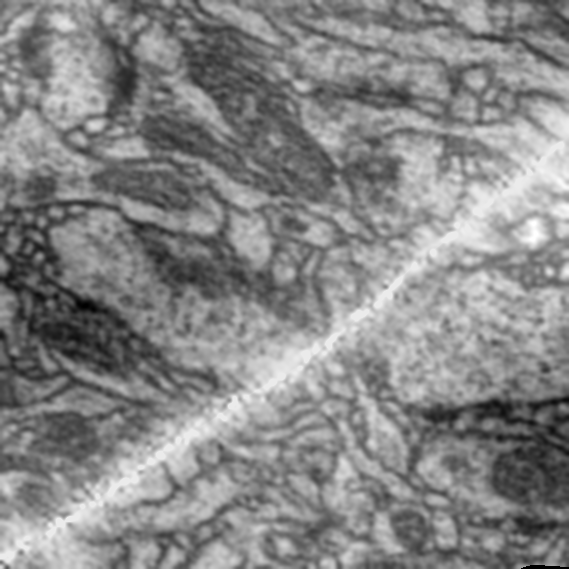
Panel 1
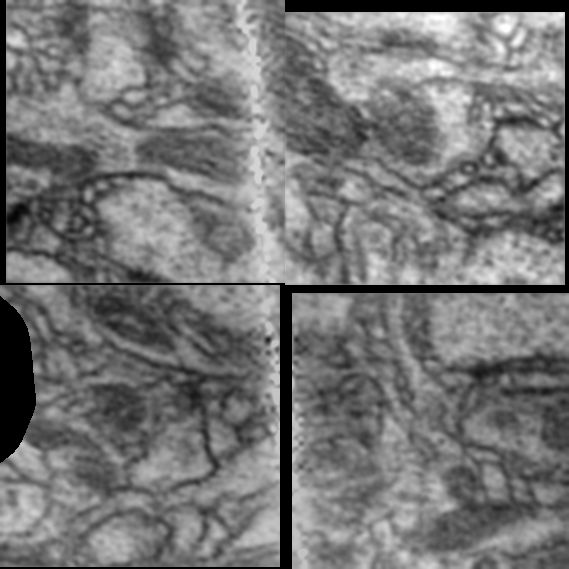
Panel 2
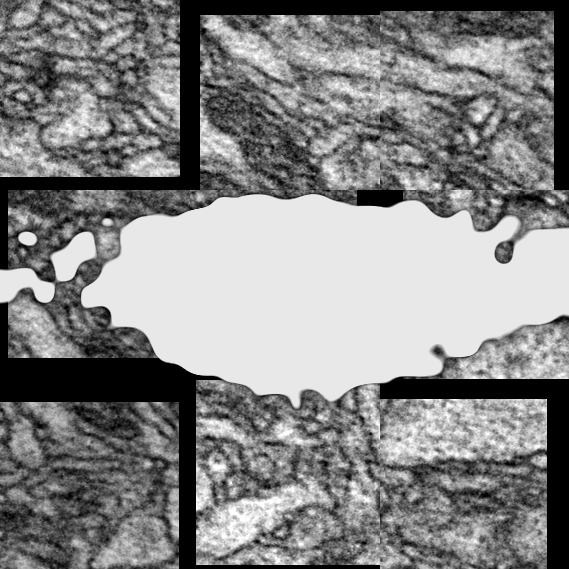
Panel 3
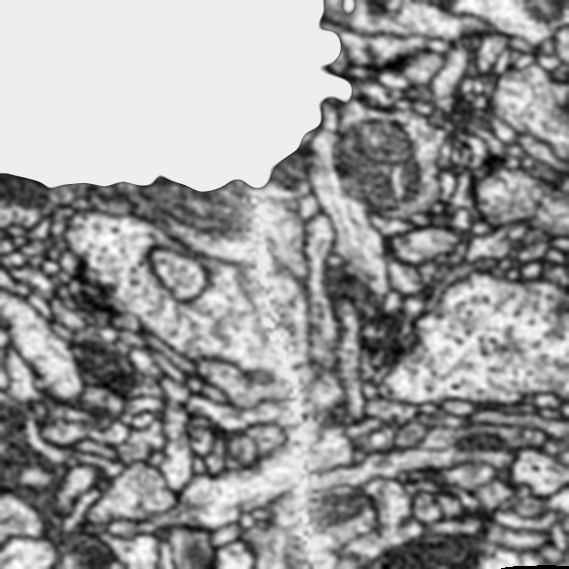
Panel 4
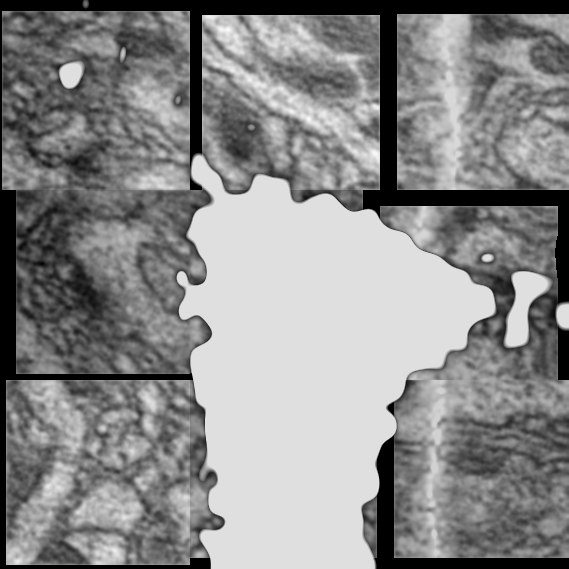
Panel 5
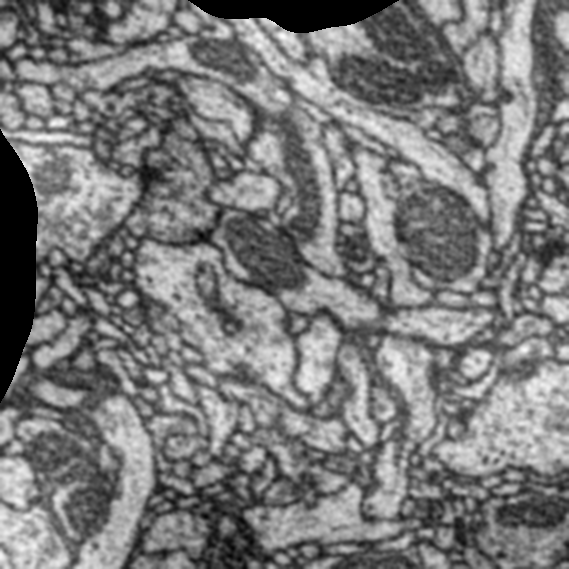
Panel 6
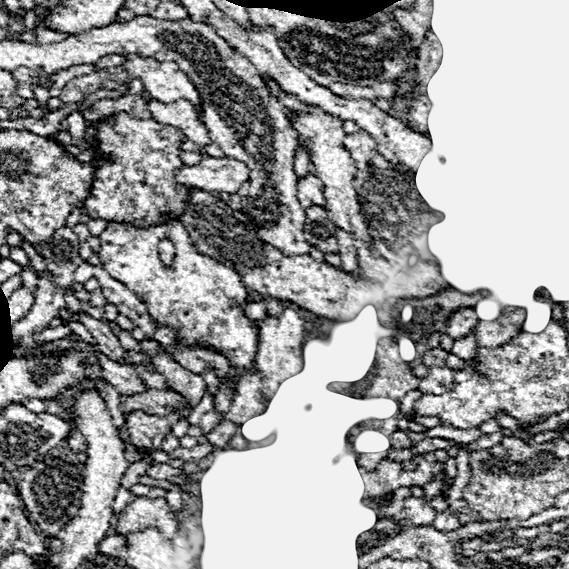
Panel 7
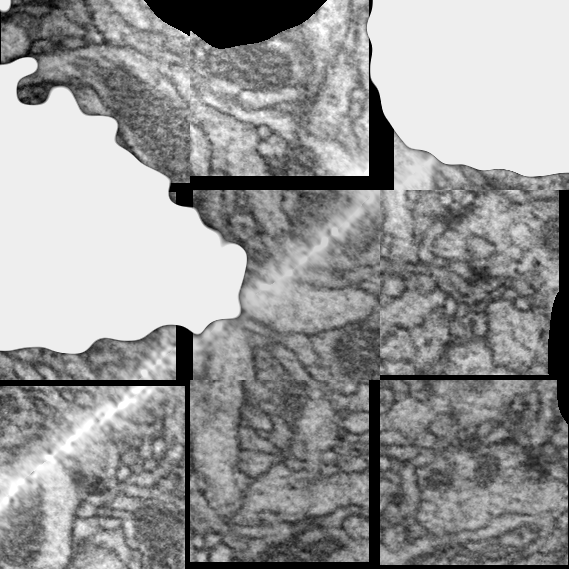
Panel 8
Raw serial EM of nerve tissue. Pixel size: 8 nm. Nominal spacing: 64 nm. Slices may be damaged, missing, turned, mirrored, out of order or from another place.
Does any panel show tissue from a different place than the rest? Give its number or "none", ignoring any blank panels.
none

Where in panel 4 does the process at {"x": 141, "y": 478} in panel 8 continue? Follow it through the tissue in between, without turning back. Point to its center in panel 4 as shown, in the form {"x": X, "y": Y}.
{"x": 140, "y": 447}

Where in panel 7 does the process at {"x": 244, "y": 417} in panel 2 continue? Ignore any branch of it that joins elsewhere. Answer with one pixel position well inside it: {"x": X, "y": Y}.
{"x": 220, "y": 437}

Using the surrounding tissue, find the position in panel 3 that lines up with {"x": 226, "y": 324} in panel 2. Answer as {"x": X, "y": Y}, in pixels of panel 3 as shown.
{"x": 207, "y": 386}

